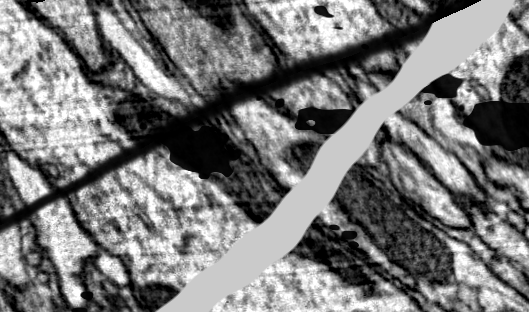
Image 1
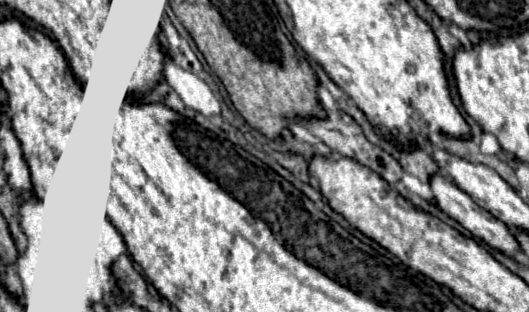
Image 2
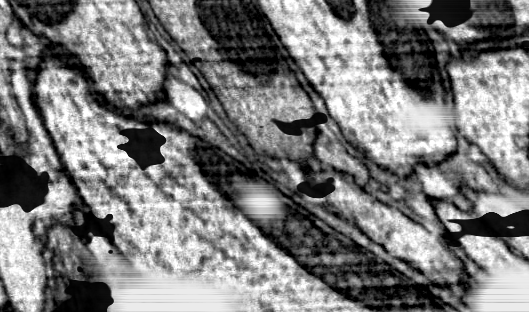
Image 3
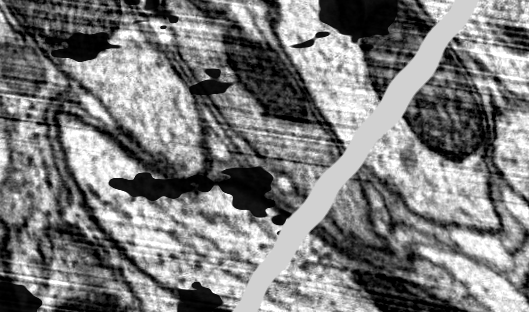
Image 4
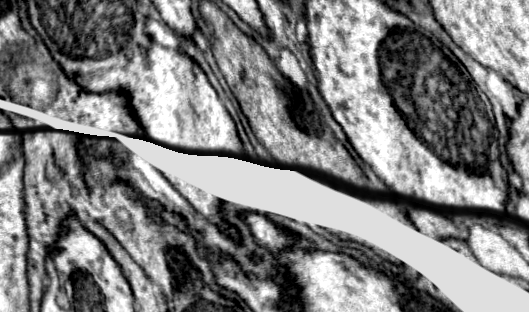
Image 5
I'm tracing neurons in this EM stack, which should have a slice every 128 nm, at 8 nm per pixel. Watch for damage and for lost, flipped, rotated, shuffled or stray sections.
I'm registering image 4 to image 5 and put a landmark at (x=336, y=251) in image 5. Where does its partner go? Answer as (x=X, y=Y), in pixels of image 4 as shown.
(x=351, y=274)

